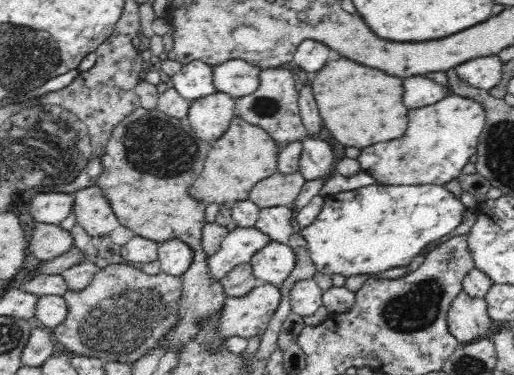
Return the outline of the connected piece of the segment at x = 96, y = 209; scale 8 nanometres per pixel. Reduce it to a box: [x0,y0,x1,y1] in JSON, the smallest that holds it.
[73,186,119,238]

